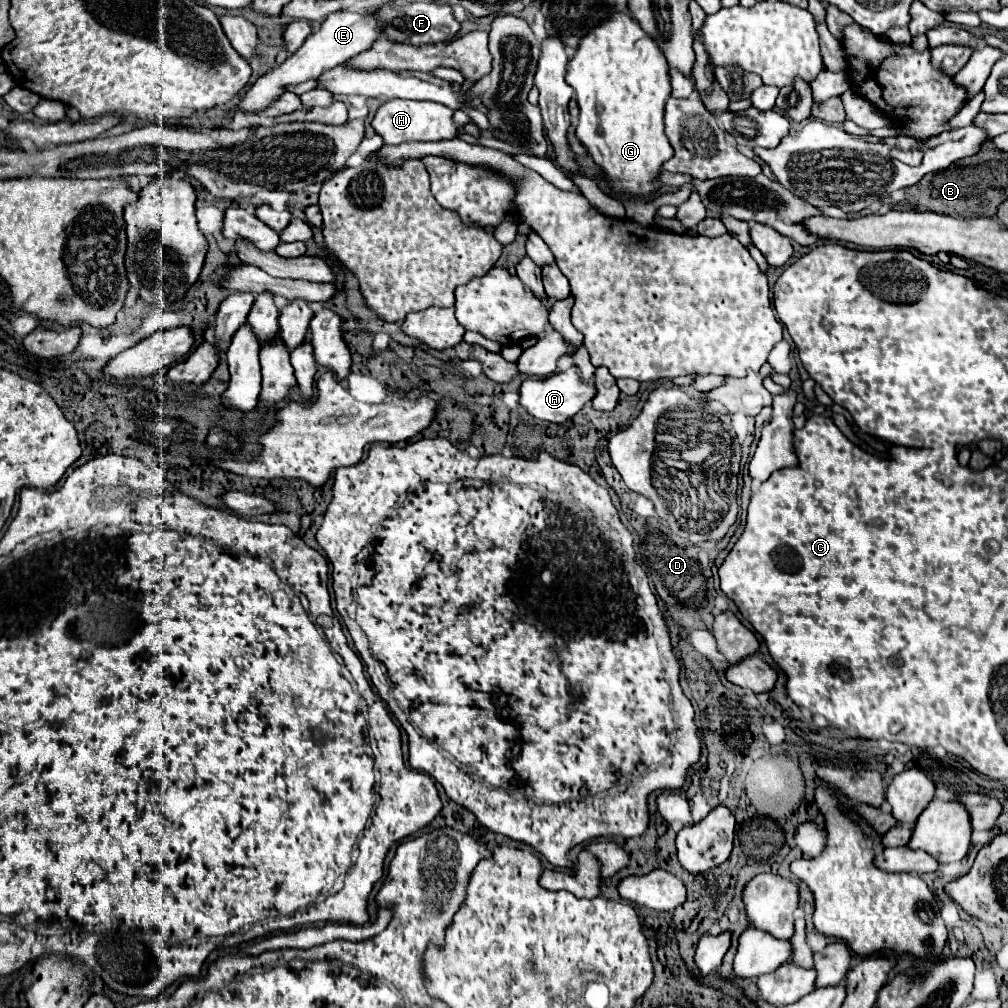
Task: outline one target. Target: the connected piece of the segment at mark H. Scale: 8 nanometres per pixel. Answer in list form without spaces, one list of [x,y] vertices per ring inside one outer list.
[[[388,100],[384,102],[374,120],[372,128],[382,136],[384,144],[402,144],[412,140],[452,140],[456,138],[458,126],[452,122],[452,110],[436,102],[416,102],[416,100]]]

